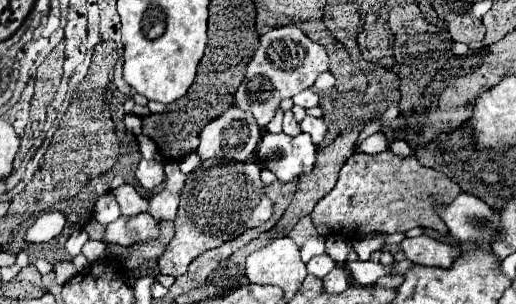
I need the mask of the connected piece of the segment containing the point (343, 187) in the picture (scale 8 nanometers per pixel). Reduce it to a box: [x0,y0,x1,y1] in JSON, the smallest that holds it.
[312,151,460,239]

